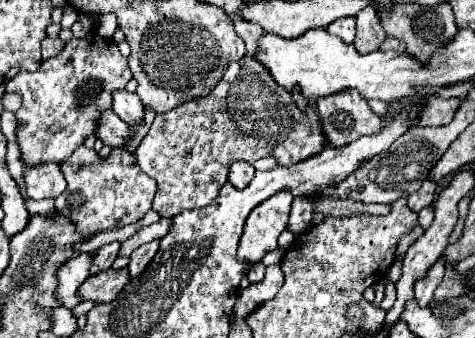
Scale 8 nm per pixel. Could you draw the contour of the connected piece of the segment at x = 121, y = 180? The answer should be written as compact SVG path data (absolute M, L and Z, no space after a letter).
M81 145L61 165L61 171L67 181L67 189L55 199L55 209L71 221L85 225L85 237L139 221L151 209L157 191L157 183L141 173L135 157L125 149L113 149L107 159L99 159L93 149Z

